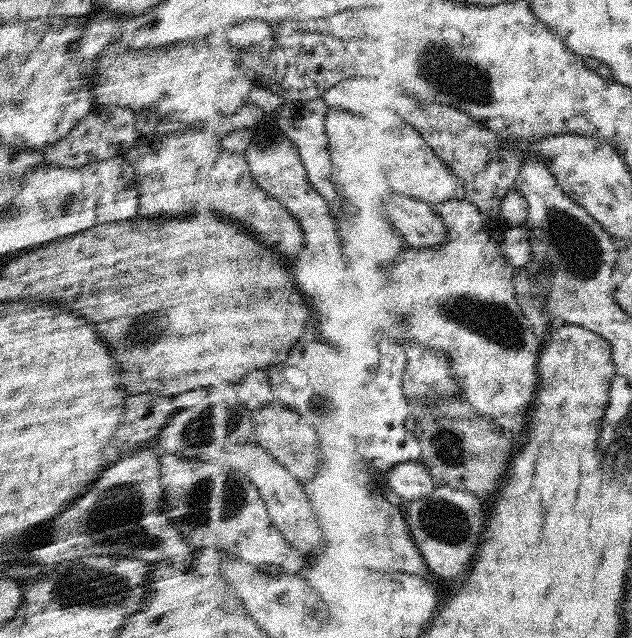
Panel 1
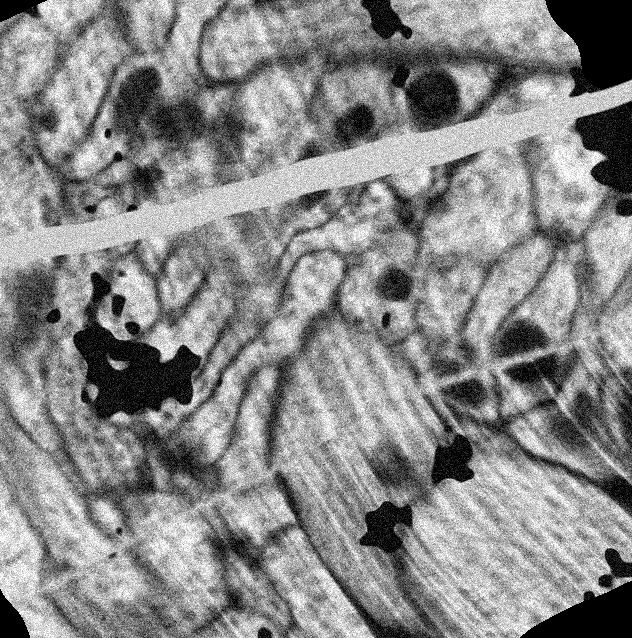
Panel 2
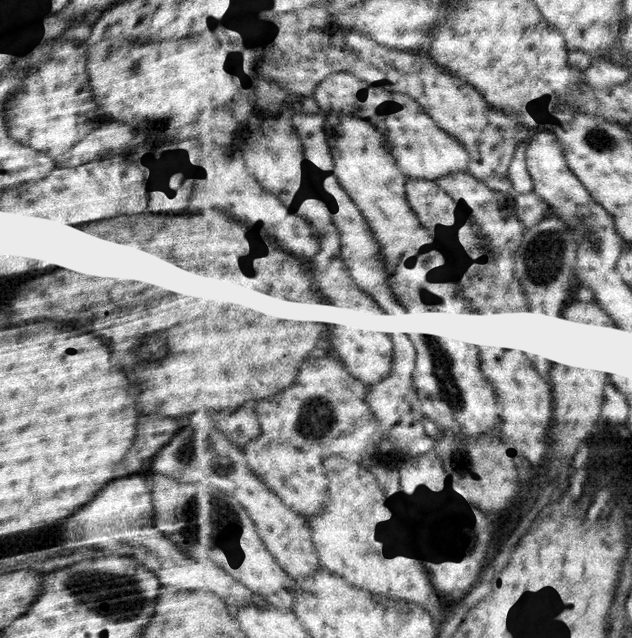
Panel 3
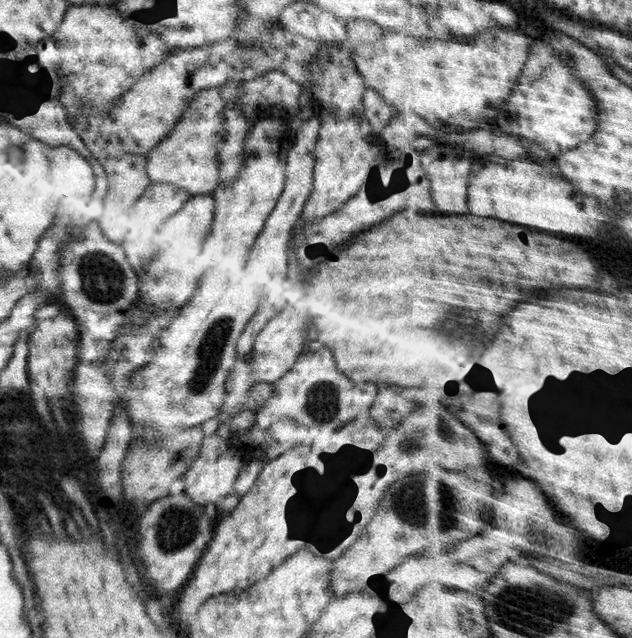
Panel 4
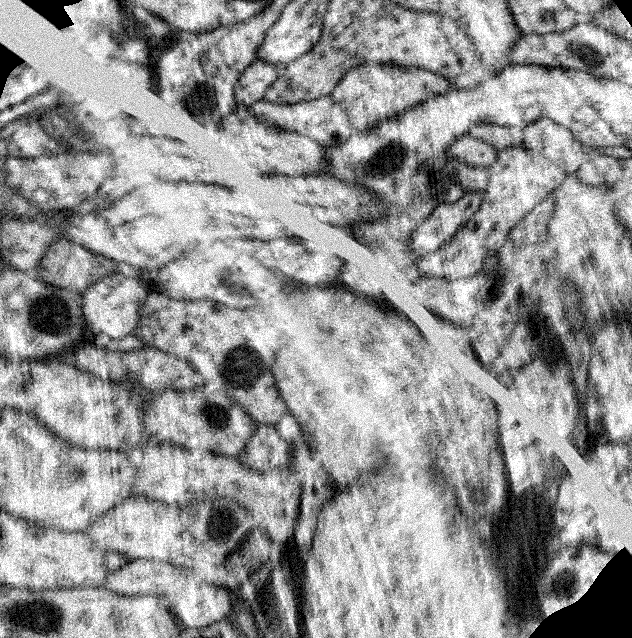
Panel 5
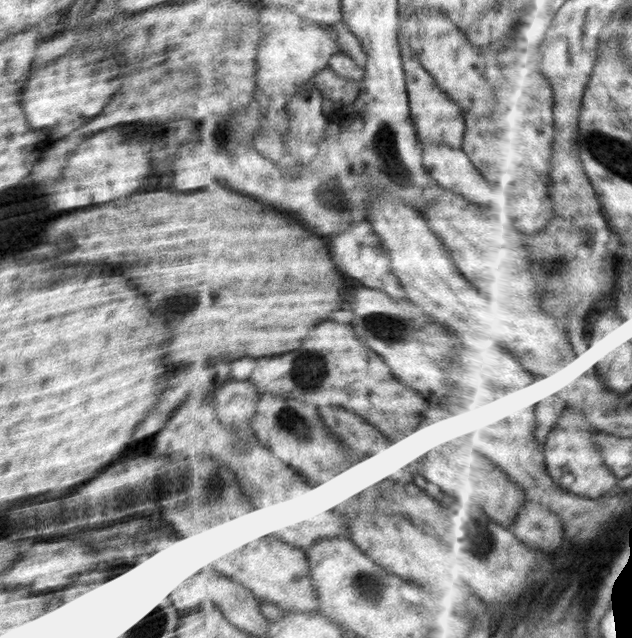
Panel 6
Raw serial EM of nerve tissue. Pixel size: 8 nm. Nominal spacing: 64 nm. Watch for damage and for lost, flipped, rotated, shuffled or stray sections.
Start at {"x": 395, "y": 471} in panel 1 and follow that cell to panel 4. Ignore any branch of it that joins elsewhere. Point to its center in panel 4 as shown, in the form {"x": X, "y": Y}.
{"x": 213, "y": 474}

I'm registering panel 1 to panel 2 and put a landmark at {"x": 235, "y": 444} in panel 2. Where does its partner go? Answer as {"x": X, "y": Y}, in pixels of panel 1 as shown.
{"x": 250, "y": 181}

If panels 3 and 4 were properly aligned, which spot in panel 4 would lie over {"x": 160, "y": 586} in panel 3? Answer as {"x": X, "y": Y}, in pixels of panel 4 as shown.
{"x": 483, "y": 589}

